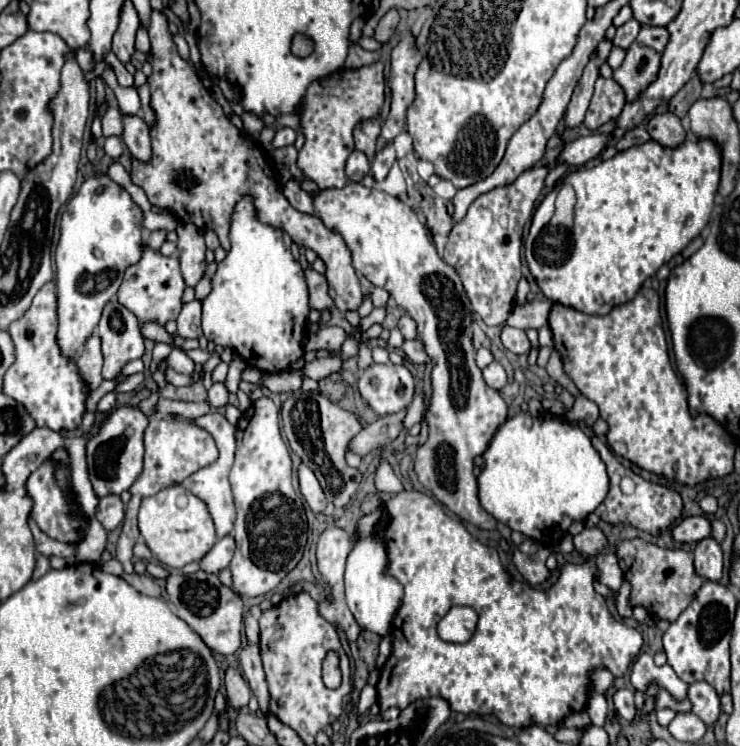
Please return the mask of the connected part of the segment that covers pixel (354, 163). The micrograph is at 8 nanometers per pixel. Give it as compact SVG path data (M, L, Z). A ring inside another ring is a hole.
M353 150L347 158L347 176L355 182L359 182L363 176L369 174L369 160L361 150Z

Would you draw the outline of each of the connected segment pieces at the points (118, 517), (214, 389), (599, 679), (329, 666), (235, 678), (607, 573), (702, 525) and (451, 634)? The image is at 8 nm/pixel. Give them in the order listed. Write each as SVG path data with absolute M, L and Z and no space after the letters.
M109 494L107 498L99 500L95 518L103 524L105 530L115 530L123 520L123 516L125 516L125 504L117 494Z
M213 384L207 392L207 404L211 408L223 408L227 404L227 388L225 384Z
M597 668L597 670L593 670L593 674L591 674L591 688L595 690L595 692L605 692L614 682L614 676L611 672L607 672L605 668Z
M329 652L323 662L323 680L327 686L339 686L339 654Z
M227 668L225 674L225 688L227 688L227 700L233 708L245 708L249 704L251 698L251 688L245 682L245 678L235 670L235 668Z
M607 552L607 554L597 556L595 560L597 560L598 580L617 593L624 578L615 554L613 552Z
M703 516L683 518L677 526L673 526L671 536L675 542L699 542L711 534L711 524Z
M453 606L437 626L439 636L445 642L467 642L477 628L477 614L469 606Z

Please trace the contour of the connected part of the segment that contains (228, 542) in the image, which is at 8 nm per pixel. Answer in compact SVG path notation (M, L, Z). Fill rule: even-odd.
M225 536L221 538L199 562L201 570L207 574L219 574L223 568L229 566L231 562L231 554L235 550L235 540L233 536Z

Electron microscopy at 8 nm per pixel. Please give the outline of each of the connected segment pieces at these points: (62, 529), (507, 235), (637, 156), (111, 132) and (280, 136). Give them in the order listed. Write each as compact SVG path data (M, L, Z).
M45 460L29 478L27 478L27 494L33 500L33 510L31 516L35 518L37 526L53 540L57 542L67 542L67 544L79 544L83 540L83 534L87 530L87 518L83 516L77 500L71 498L67 490L63 490L57 484L55 478L57 464L53 460Z
M549 166L529 168L513 184L499 186L479 196L469 206L467 216L457 222L449 234L449 244L445 246L443 258L459 272L473 310L487 326L503 326L515 308L515 292L521 280L519 252L523 226L533 214L535 200L545 186L547 174Z
M649 140L641 146L633 146L625 152L619 152L615 158L597 164L589 170L577 170L563 178L562 183L571 184L577 194L573 224L569 238L565 234L553 234L547 230L555 214L555 200L559 190L557 186L543 202L537 206L531 222L531 230L525 238L525 260L533 278L537 280L541 292L551 300L563 306L571 306L579 312L591 316L609 314L615 306L631 302L641 284L655 276L655 272L667 264L675 254L679 254L701 228L709 222L713 210L713 200L719 188L717 174L721 172L721 154L715 142L711 140L687 140L683 146L671 150Z
M109 106L105 116L101 118L103 136L121 136L121 110L117 106Z
M281 128L275 138L273 138L273 146L275 148L283 148L283 146L291 146L297 138L297 132L293 128Z

